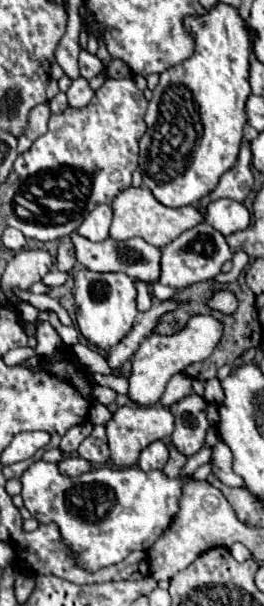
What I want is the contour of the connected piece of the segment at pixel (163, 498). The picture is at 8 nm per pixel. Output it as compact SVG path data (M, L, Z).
M35 461L21 475L21 497L37 523L59 525L59 535L75 565L91 573L123 561L135 549L149 551L179 511L183 483L181 475L169 479L163 471L145 473L139 467L101 467L79 477L67 477L59 473L57 463Z

